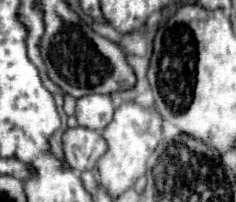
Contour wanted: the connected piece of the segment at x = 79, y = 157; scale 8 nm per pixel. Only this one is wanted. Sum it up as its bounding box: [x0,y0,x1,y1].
[62,127,108,171]

